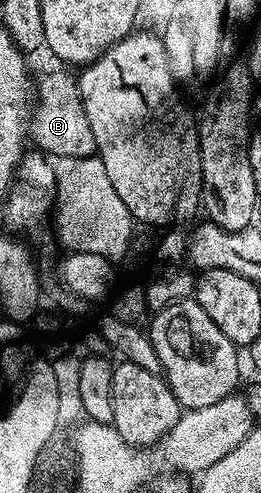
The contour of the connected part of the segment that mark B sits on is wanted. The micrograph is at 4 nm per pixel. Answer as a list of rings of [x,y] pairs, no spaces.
[[[57,66],[35,80],[35,99],[31,104],[31,119],[27,128],[42,153],[50,157],[92,156],[97,151],[95,134],[91,134],[91,122],[87,122],[87,110],[83,106],[77,76],[68,67]]]

